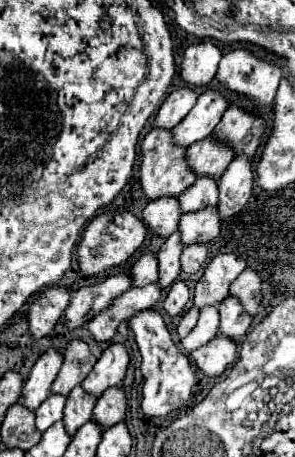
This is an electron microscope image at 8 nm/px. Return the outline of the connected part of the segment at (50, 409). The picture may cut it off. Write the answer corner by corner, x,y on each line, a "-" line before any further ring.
50,395
38,409
36,409
36,429
46,431
52,427
56,421
62,419
62,409
64,409
64,395

